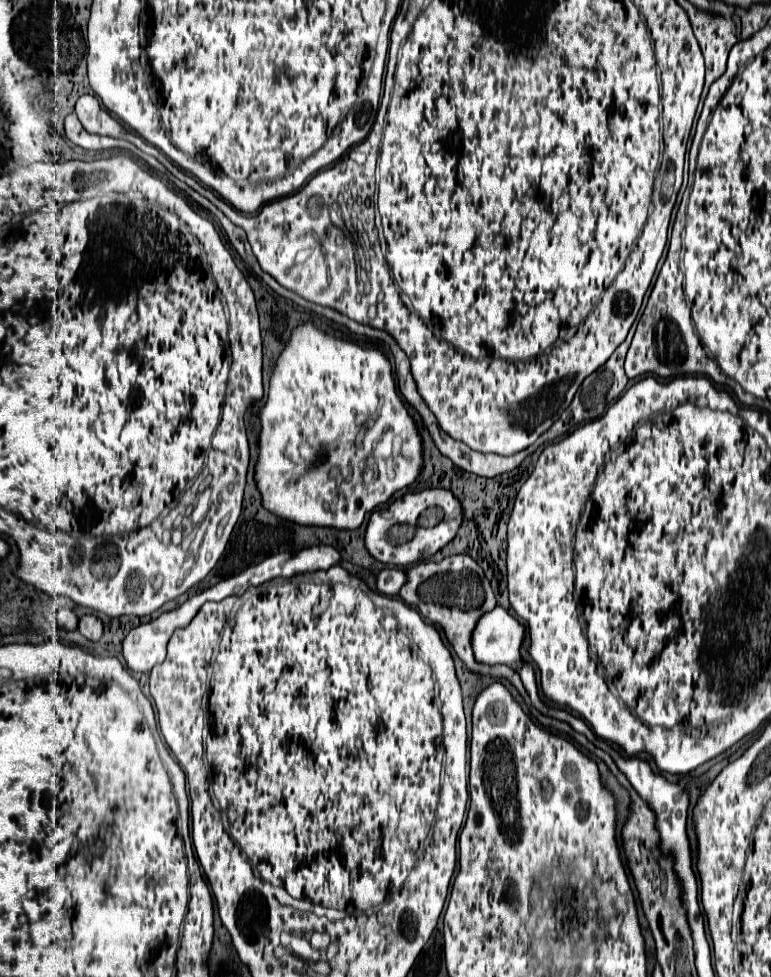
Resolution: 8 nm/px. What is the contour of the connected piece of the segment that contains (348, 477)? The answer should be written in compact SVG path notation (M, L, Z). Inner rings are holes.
M303 324L303 326L295 328L291 340L287 342L285 350L281 352L281 356L277 360L277 366L273 368L271 386L269 386L269 398L267 398L265 408L261 410L261 442L259 442L259 462L255 466L255 480L257 480L259 492L261 492L263 506L267 510L275 512L277 516L285 518L285 520L291 520L291 522L297 522L297 524L305 524L305 526L357 528L357 526L361 526L365 516L371 514L379 504L387 502L397 490L413 484L417 474L419 474L419 470L421 470L421 438L417 434L417 428L415 428L411 416L407 414L403 402L397 396L389 360L377 350L365 350L365 348L353 344L353 342L345 342L345 340L327 336L321 330L317 330L315 326L311 326L311 324ZM361 414L369 416L369 420L365 424L357 424L357 416L361 416ZM319 454L325 454L325 460L323 460L321 466L313 466Z

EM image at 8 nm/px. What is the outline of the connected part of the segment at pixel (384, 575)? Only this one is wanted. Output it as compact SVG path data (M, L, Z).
M385 568L385 570L381 570L377 574L375 586L377 586L377 592L387 594L387 596L395 596L399 592L399 586L403 586L403 580L405 580L405 572L403 570Z

